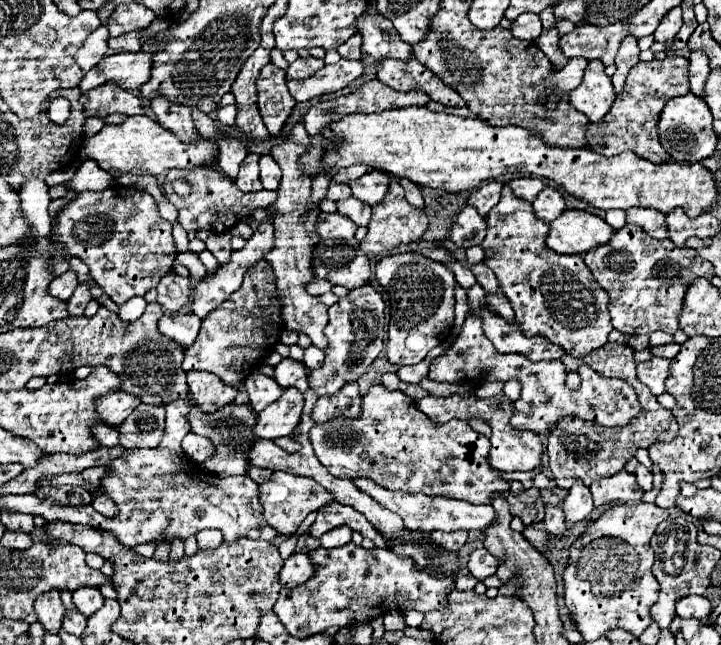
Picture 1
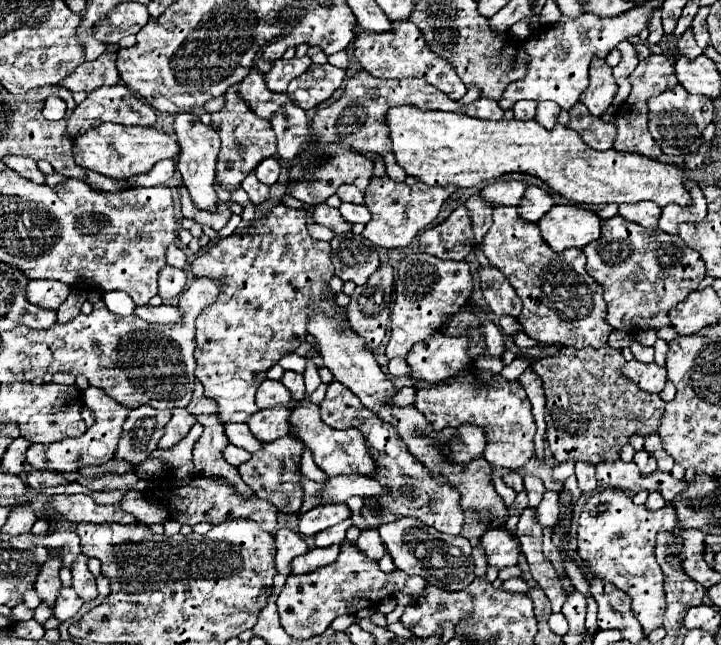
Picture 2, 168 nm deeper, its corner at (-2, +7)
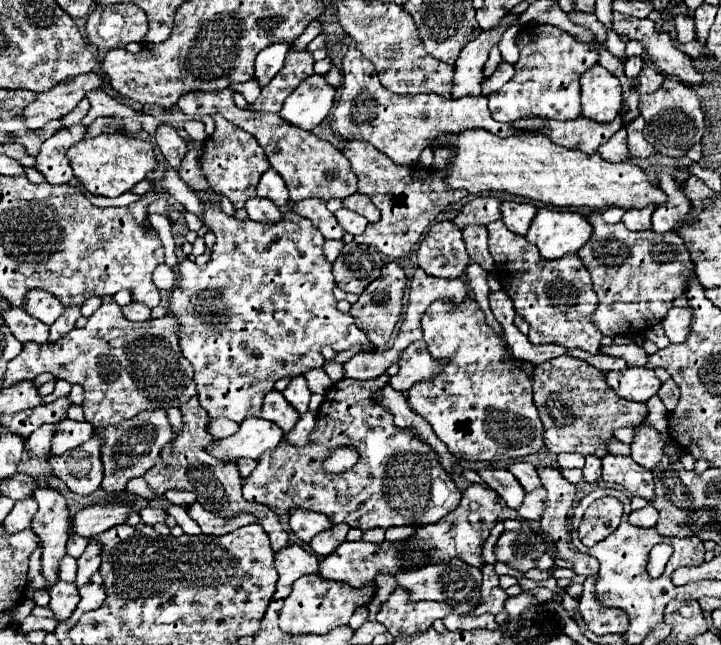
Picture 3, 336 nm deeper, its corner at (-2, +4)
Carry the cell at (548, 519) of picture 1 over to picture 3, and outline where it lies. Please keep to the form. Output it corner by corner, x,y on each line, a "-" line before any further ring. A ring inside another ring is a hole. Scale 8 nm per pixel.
540,487
538,491
532,491
532,493
526,493
526,499
522,503
522,507
518,509
518,515
526,521
540,521
542,513
546,509
546,489

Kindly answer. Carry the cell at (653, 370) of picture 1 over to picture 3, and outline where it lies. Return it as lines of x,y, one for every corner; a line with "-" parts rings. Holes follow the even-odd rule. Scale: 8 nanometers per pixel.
626,367
622,371
610,371
606,381
618,395
630,401
648,401
660,389
660,379
654,375
652,369
644,367

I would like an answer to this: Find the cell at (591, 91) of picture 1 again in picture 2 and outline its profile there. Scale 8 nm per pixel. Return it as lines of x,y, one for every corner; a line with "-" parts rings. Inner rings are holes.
592,58
590,62
590,86
582,92
580,102
590,110
592,116
602,116
612,104
618,92
612,68
602,58

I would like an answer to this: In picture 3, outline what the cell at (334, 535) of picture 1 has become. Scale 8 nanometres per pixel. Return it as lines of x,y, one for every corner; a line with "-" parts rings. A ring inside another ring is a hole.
338,523
338,525
332,525
330,529
318,533
318,535
310,541
312,551
314,551
316,555
320,555
320,557
330,555
332,551
336,551
336,547
338,547
340,543
346,541
346,533
348,533
348,529
350,529
348,525

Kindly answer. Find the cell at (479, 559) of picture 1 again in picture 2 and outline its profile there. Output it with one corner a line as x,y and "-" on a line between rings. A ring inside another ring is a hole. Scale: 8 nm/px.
504,528
488,530
482,536
482,546
486,550
490,566
504,568
504,566
514,566
518,562
520,542
512,532
508,532

